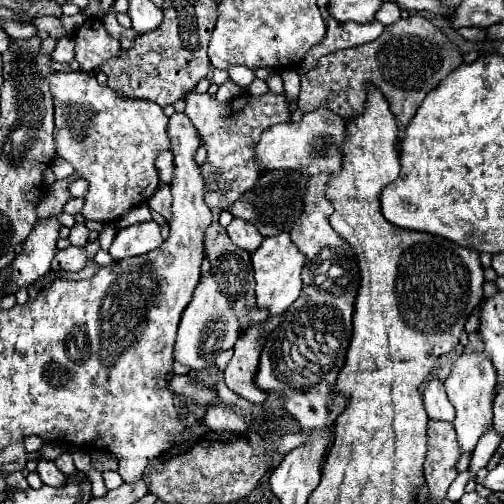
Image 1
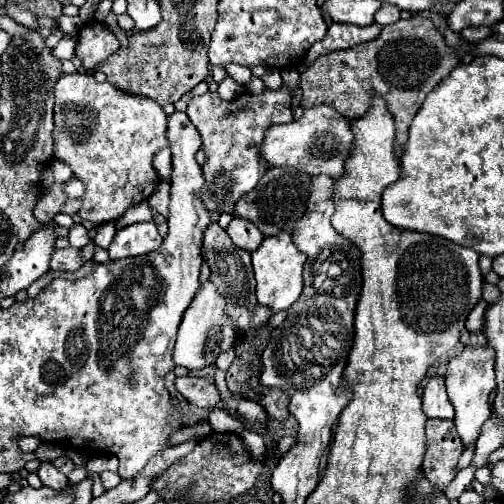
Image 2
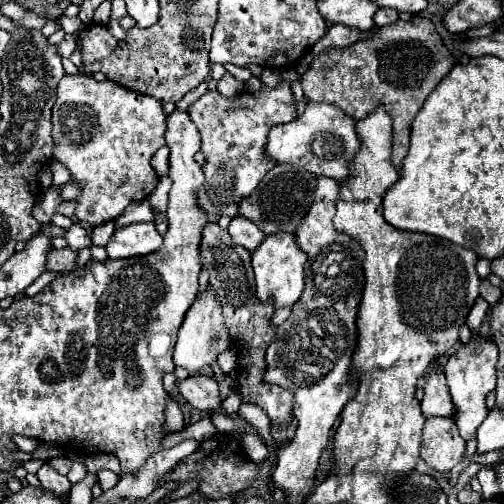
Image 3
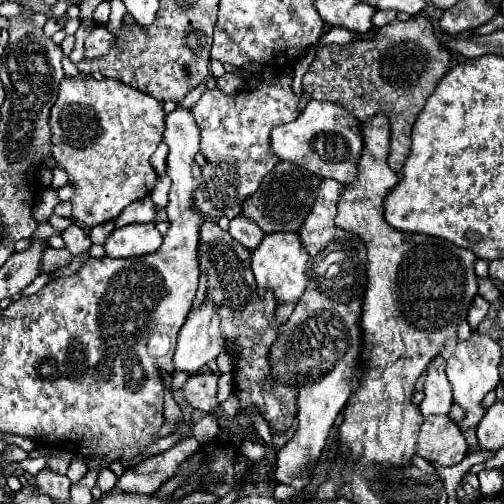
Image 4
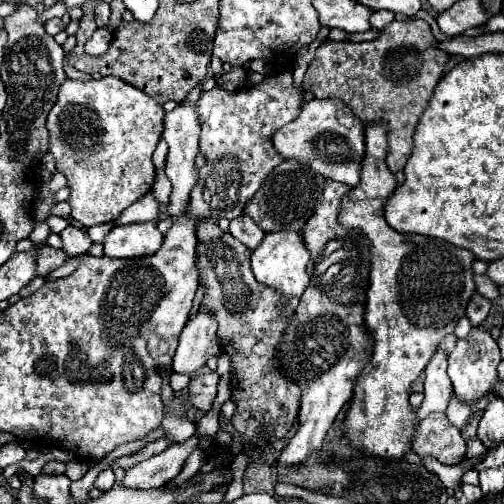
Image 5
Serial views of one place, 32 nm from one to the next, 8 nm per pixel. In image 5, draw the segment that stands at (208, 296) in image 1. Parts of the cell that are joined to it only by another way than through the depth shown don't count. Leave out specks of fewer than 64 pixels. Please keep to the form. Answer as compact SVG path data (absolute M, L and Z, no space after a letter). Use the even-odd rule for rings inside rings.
M198 312L184 326L178 348L174 354L172 370L176 374L194 374L202 368L210 356L220 352L220 340L216 336L216 320L212 320L210 312Z

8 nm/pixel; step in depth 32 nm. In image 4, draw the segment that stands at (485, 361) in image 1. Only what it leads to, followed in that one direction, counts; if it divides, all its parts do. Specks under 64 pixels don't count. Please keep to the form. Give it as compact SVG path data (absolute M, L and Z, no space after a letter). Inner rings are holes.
M474 330L472 336L466 342L458 342L456 350L450 354L446 374L448 374L448 380L450 380L452 390L454 390L454 400L466 410L466 418L462 420L460 430L478 426L478 422L482 420L484 410L480 408L480 402L500 382L498 364L500 364L500 346L498 346L498 342L494 342L488 334L482 334L478 330Z

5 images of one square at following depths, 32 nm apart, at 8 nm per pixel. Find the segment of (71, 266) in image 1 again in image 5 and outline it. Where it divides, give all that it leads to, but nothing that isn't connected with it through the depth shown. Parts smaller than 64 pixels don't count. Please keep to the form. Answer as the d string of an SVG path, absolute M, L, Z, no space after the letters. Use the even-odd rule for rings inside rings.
M46 244L38 248L38 258L36 258L36 274L38 276L48 276L52 270L60 268L66 262L68 254L62 250L54 250Z

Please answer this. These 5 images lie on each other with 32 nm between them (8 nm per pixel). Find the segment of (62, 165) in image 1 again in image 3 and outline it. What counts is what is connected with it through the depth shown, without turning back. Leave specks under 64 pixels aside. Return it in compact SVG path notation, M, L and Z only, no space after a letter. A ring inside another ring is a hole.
M52 162L52 166L50 166L50 170L52 170L52 184L54 186L64 186L68 180L70 180L70 176L68 176L68 170L62 166L62 164L58 164L58 162Z

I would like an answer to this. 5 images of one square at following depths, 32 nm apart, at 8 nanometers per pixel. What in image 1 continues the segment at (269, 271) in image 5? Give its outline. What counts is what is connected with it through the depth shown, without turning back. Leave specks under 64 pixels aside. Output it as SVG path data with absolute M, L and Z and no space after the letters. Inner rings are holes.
M280 232L276 236L264 238L260 248L252 254L252 266L254 266L254 278L256 278L256 300L262 308L270 310L270 316L282 314L294 300L298 300L302 290L302 266L306 256L296 248L296 244L290 240L288 232Z

